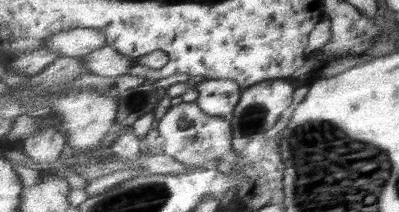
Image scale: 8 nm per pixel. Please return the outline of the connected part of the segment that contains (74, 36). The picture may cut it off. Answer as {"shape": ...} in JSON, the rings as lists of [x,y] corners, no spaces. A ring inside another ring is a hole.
{"shape":[[[76,28],[50,36],[46,48],[65,56],[85,56],[107,46],[107,35],[98,28]]]}

